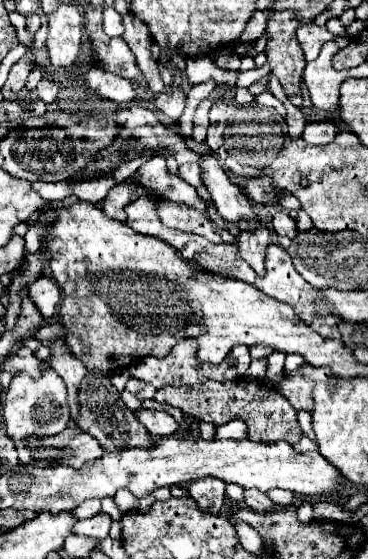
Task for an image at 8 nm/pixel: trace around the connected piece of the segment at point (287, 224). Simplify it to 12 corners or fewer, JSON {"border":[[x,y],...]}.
{"border":[[279,211],[273,217],[273,231],[277,235],[295,237],[297,223]]}

